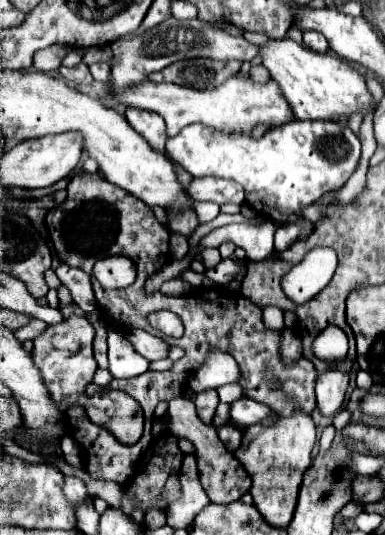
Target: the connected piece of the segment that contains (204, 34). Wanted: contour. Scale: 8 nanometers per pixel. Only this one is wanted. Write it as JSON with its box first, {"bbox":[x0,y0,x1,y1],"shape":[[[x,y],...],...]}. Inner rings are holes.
{"bbox":[110,19,256,87],"shape":[[[166,19],[160,23],[156,29],[146,31],[144,35],[130,39],[130,41],[116,41],[110,45],[114,51],[114,61],[112,61],[112,83],[116,87],[130,87],[136,83],[146,81],[148,73],[160,71],[168,67],[170,63],[176,63],[180,59],[194,59],[194,57],[208,57],[216,61],[252,61],[256,57],[256,45],[248,43],[244,37],[230,35],[228,31],[220,29],[214,23],[202,21],[202,19],[192,19],[192,21],[182,21],[182,19]]]}

